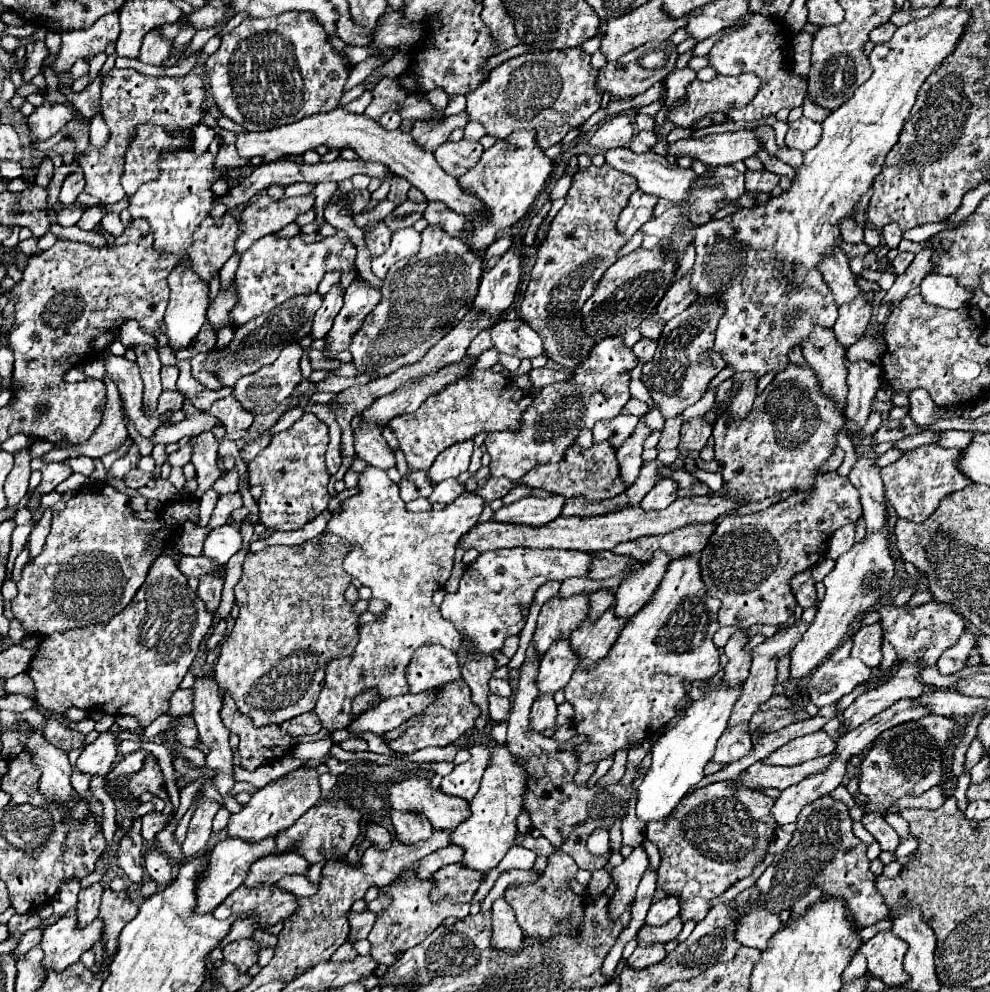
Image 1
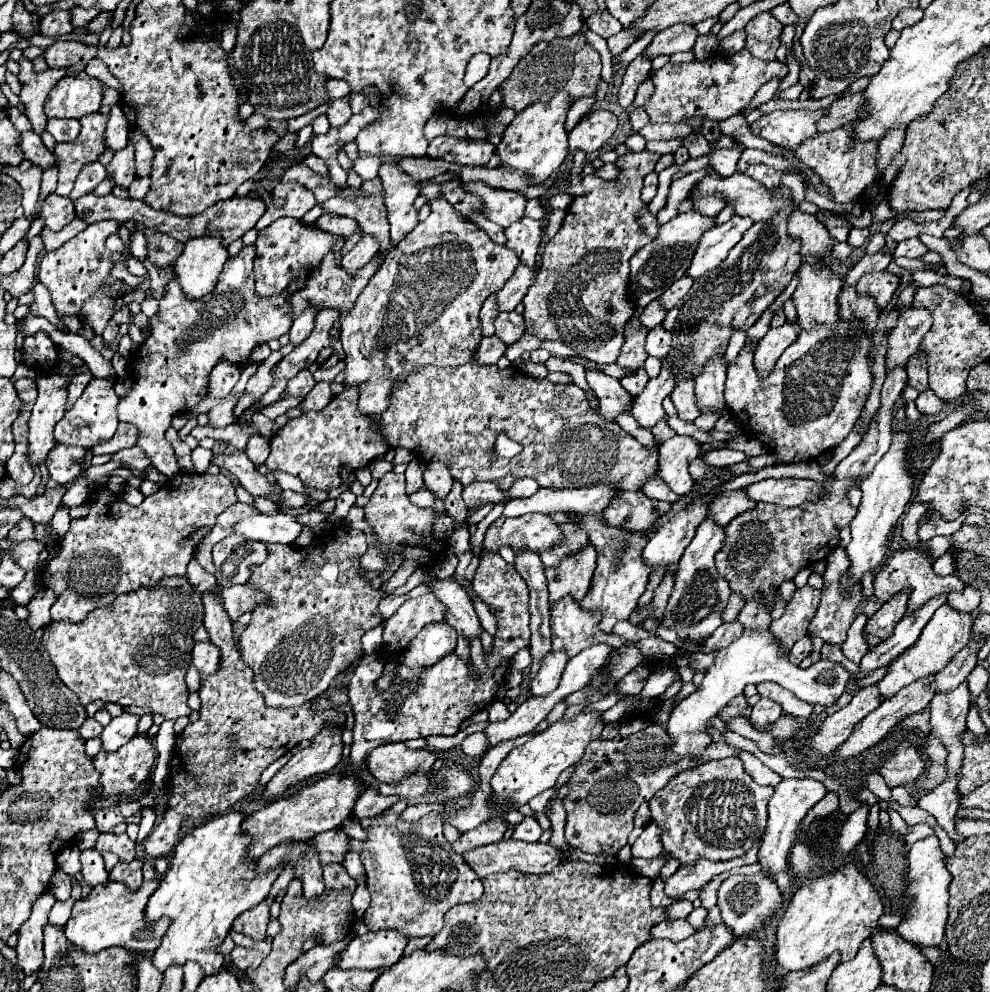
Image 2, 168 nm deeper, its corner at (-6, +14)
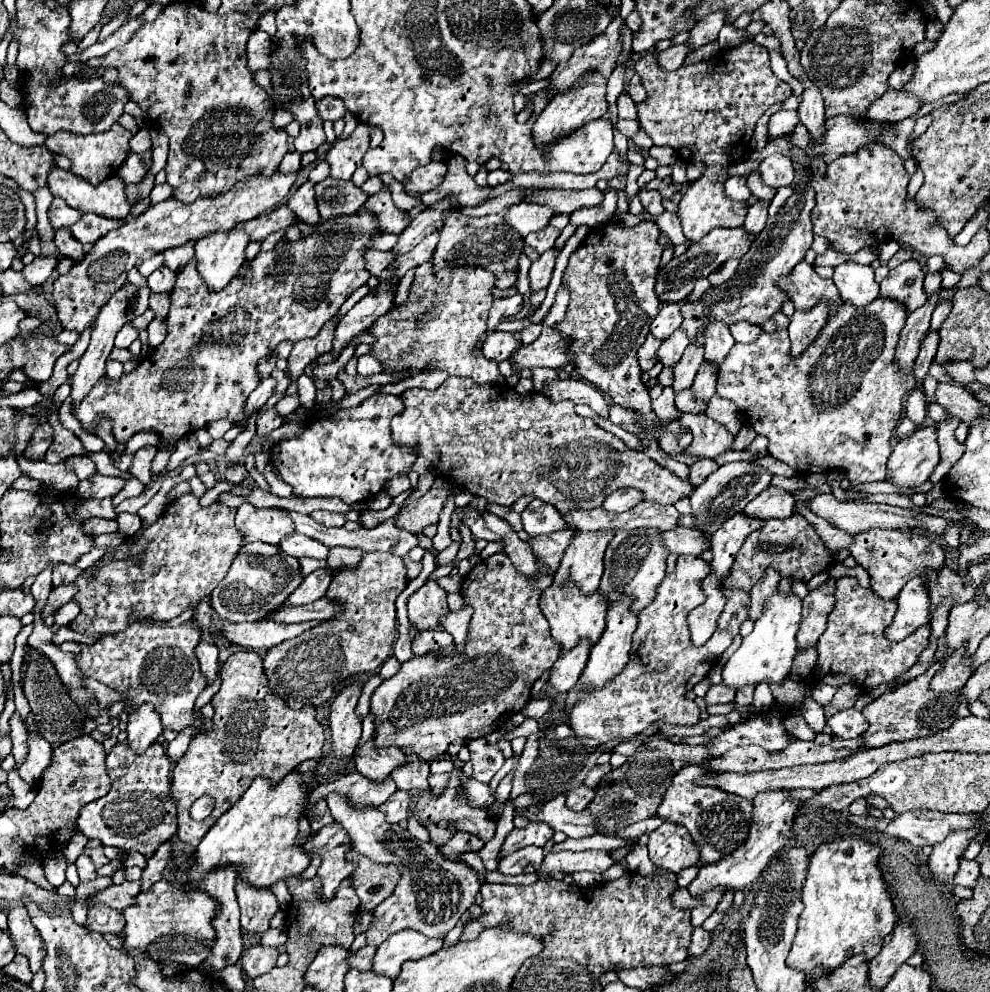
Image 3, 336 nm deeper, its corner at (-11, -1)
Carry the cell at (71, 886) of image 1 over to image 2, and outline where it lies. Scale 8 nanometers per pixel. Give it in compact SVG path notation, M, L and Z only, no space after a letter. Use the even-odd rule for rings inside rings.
M69 844L65 848L61 848L57 852L57 862L59 862L59 868L69 874L69 876L77 876L81 872L81 850L75 846L75 844Z

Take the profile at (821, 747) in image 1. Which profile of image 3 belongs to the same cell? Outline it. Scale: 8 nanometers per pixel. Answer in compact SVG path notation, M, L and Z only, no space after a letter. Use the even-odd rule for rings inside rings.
M934 663L926 673L912 679L910 683L900 685L894 691L880 695L874 703L870 703L862 715L868 719L870 727L862 735L866 747L882 747L892 741L908 741L916 737L934 735L942 729L948 729L960 717L960 695L958 693L934 693L930 689L930 681L936 673L940 673L942 663Z

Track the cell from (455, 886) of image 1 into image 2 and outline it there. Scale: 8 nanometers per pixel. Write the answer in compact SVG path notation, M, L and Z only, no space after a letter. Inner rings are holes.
M501 840L499 844L489 844L489 846L479 846L475 850L469 850L463 854L465 862L469 864L469 868L483 880L489 874L495 872L509 872L509 870L517 870L517 872L525 872L525 874L549 874L553 868L557 868L561 864L561 852L557 848L551 848L551 844L527 844L527 842L519 842L519 840Z

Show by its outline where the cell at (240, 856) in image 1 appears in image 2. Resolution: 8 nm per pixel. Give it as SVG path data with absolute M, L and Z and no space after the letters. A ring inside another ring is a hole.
M333 772L331 776L325 776L317 782L313 782L311 786L301 788L299 792L295 792L291 796L279 798L277 802L265 806L263 810L259 810L255 814L249 814L241 822L243 832L249 834L253 840L247 846L247 856L257 860L259 856L263 856L265 852L269 852L271 848L275 848L277 844L281 844L285 840L305 842L311 836L337 828L343 820L347 820L351 816L359 792L361 790L357 788L357 782L351 776L343 778L339 772Z

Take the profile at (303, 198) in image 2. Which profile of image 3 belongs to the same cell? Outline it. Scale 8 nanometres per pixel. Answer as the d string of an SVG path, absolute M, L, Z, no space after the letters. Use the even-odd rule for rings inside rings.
M306 181L302 187L298 187L290 197L288 197L288 207L296 213L296 217L306 223L306 225L316 225L320 223L320 213L316 207L314 199L314 183Z

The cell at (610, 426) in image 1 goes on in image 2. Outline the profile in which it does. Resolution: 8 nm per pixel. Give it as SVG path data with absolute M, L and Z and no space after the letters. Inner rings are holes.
M587 368L587 384L599 398L601 418L605 418L607 422L615 422L619 414L629 412L629 404L633 402L633 396L621 386L617 378Z

